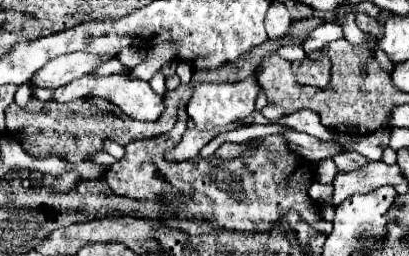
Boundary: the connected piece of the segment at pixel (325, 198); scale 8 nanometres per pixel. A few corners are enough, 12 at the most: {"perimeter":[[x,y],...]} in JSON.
{"perimeter":[[316,183],[310,187],[310,197],[320,205],[330,205],[334,185]]}

